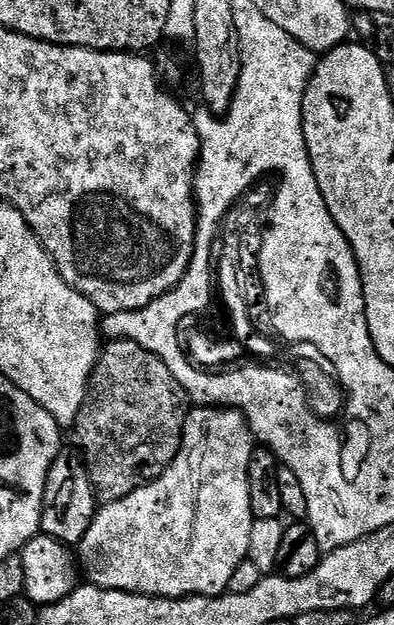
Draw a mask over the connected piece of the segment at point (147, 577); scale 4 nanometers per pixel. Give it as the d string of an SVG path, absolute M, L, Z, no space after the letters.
M197 406L190 409L185 421L185 435L181 441L181 450L175 456L175 460L159 475L156 480L149 482L143 488L131 492L123 500L106 502L98 509L91 528L83 536L79 543L79 566L92 585L104 590L118 590L128 594L145 594L149 598L220 598L228 591L231 584L231 575L235 568L246 561L249 556L249 545L251 544L251 528L254 524L254 516L251 512L251 492L249 491L249 465L253 459L255 439L253 428L249 425L249 419L236 408L224 406Z

